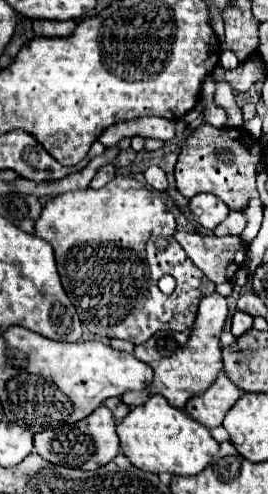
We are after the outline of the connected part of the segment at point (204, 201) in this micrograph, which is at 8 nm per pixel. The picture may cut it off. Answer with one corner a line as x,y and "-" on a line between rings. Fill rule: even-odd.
197,194
197,196
193,196
189,200
189,208
199,208
201,210
201,214
195,218
195,222
199,226
203,226
205,230
213,230
229,214
229,208
225,206
225,202
221,202
213,194

